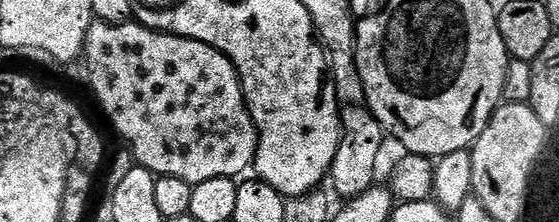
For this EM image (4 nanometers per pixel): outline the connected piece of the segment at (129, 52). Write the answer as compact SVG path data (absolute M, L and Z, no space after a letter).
M95 20L87 35L85 67L104 114L127 139L132 154L139 159L138 167L148 168L156 176L185 178L194 186L209 178L242 177L242 172L254 165L259 129L247 109L239 71L224 52L205 42L157 32L138 22L107 24Z

